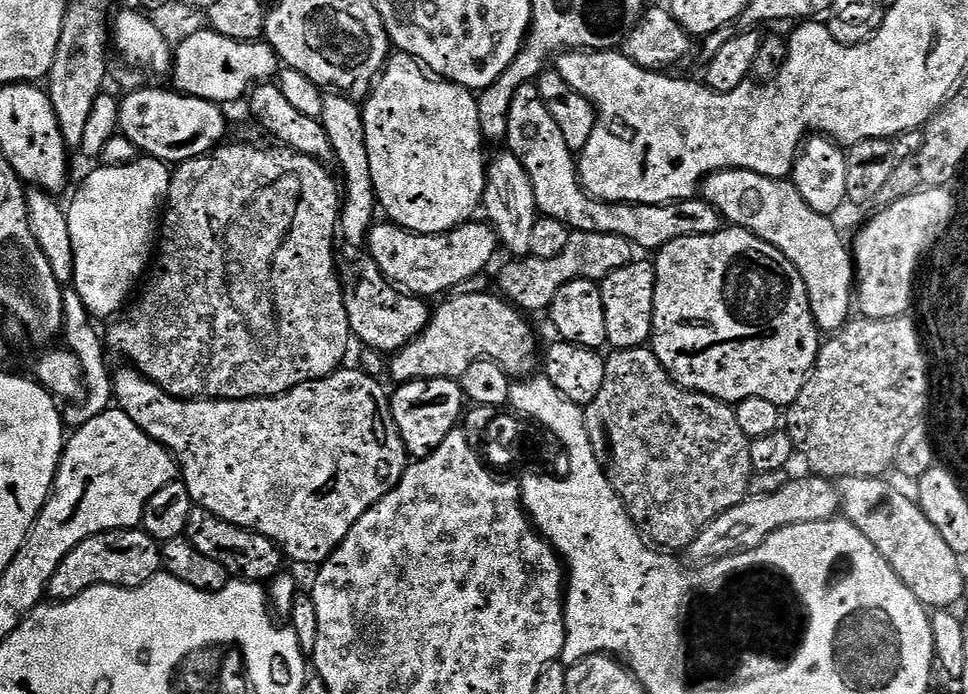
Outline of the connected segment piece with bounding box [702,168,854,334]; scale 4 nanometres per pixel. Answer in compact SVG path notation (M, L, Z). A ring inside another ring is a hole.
M727 168L707 177L702 185L703 199L716 207L717 212L729 225L746 228L758 238L762 238L770 246L779 250L798 270L802 282L806 282L806 294L810 302L812 316L816 319L816 327L824 334L835 334L849 323L854 312L854 256L844 245L840 232L831 223L829 217L818 214L806 206L802 194L798 194L796 185L787 179L775 180L750 170Z

